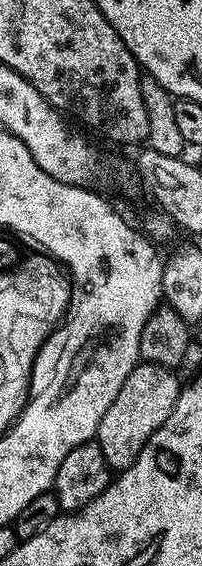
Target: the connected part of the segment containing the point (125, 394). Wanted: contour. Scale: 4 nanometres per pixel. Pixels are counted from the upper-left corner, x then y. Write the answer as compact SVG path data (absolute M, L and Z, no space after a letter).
M139 361L138 365L128 372L128 380L124 380L124 388L116 392L116 400L112 400L112 408L104 412L104 420L100 420L100 428L96 441L100 452L104 452L104 460L111 471L127 470L140 456L144 444L172 416L172 408L176 408L176 400L180 396L183 383L173 369L168 366L157 366L151 362Z

